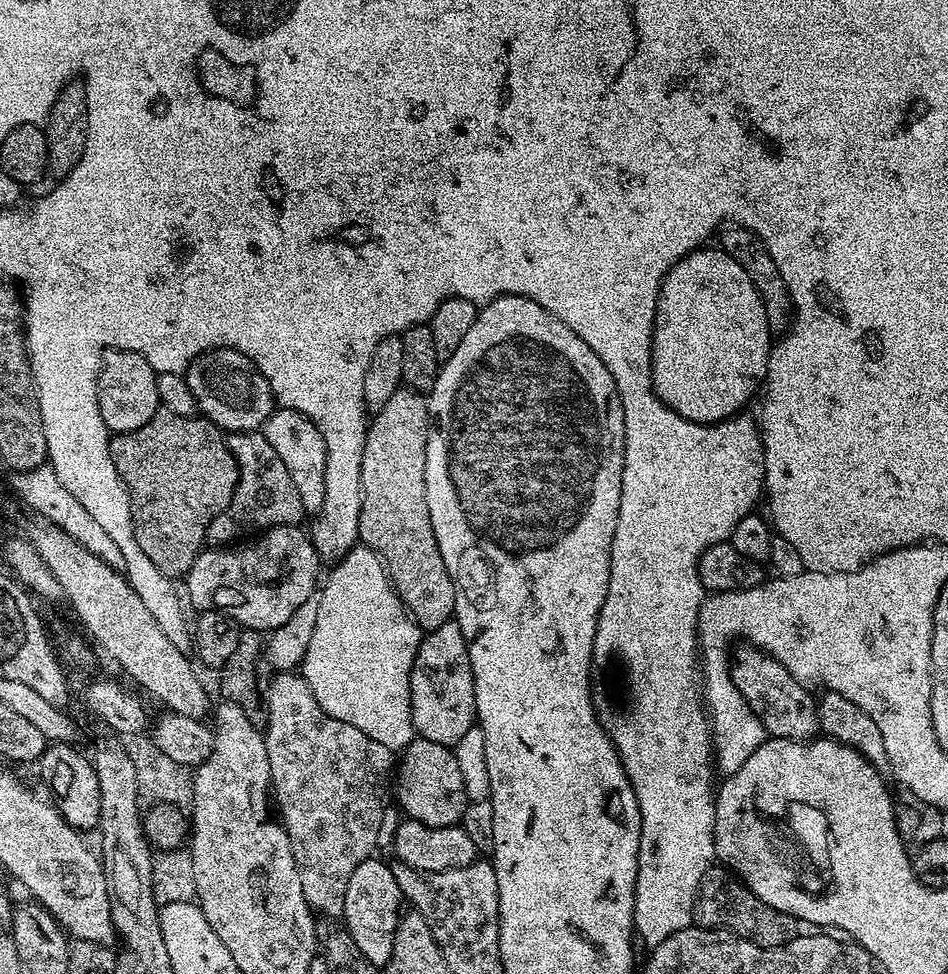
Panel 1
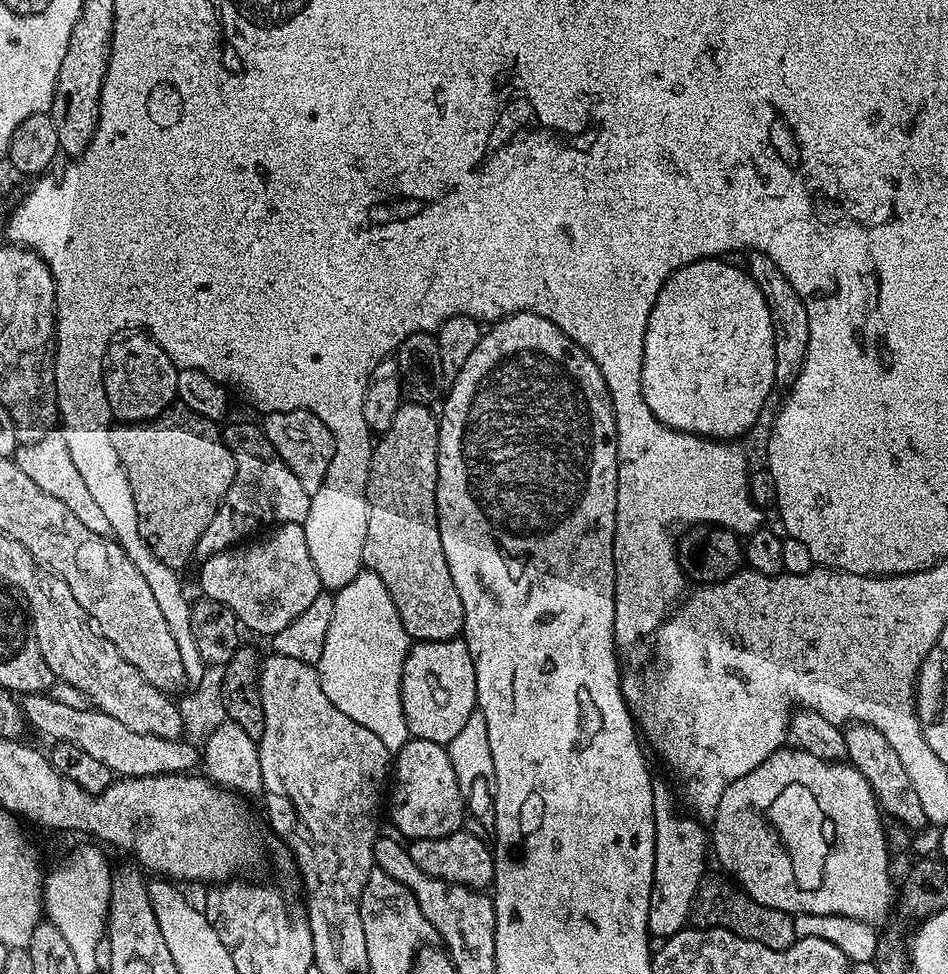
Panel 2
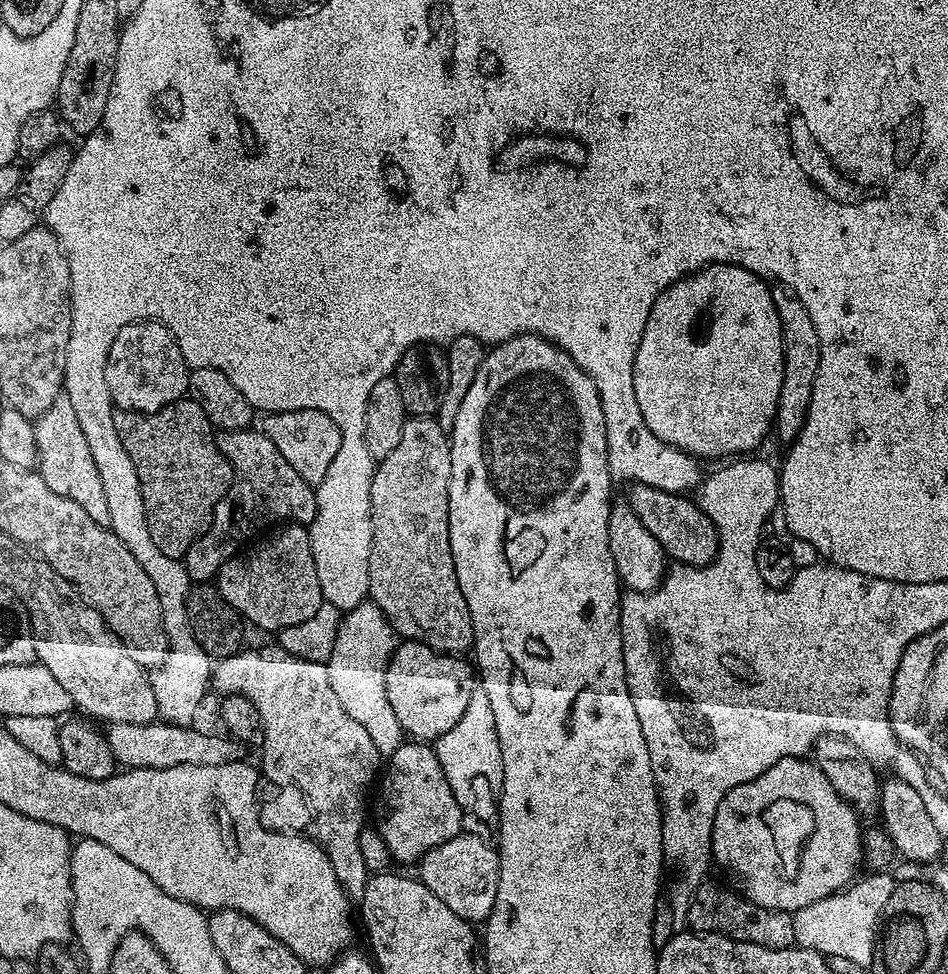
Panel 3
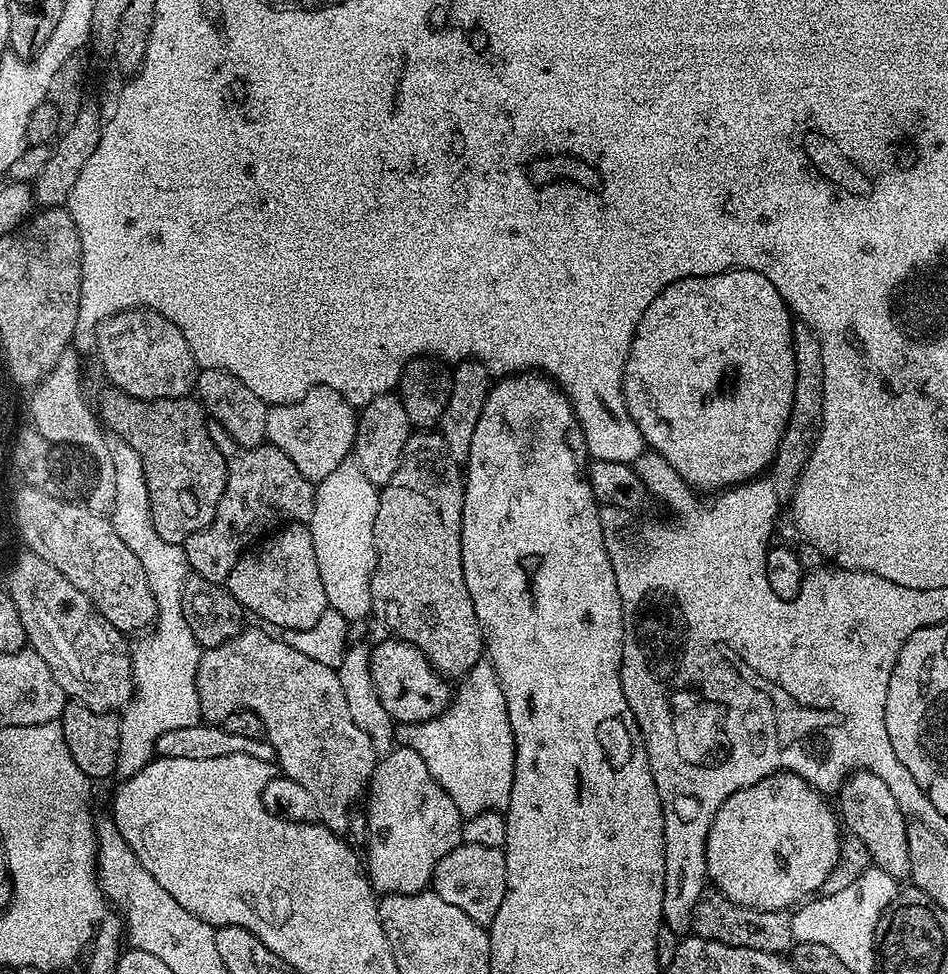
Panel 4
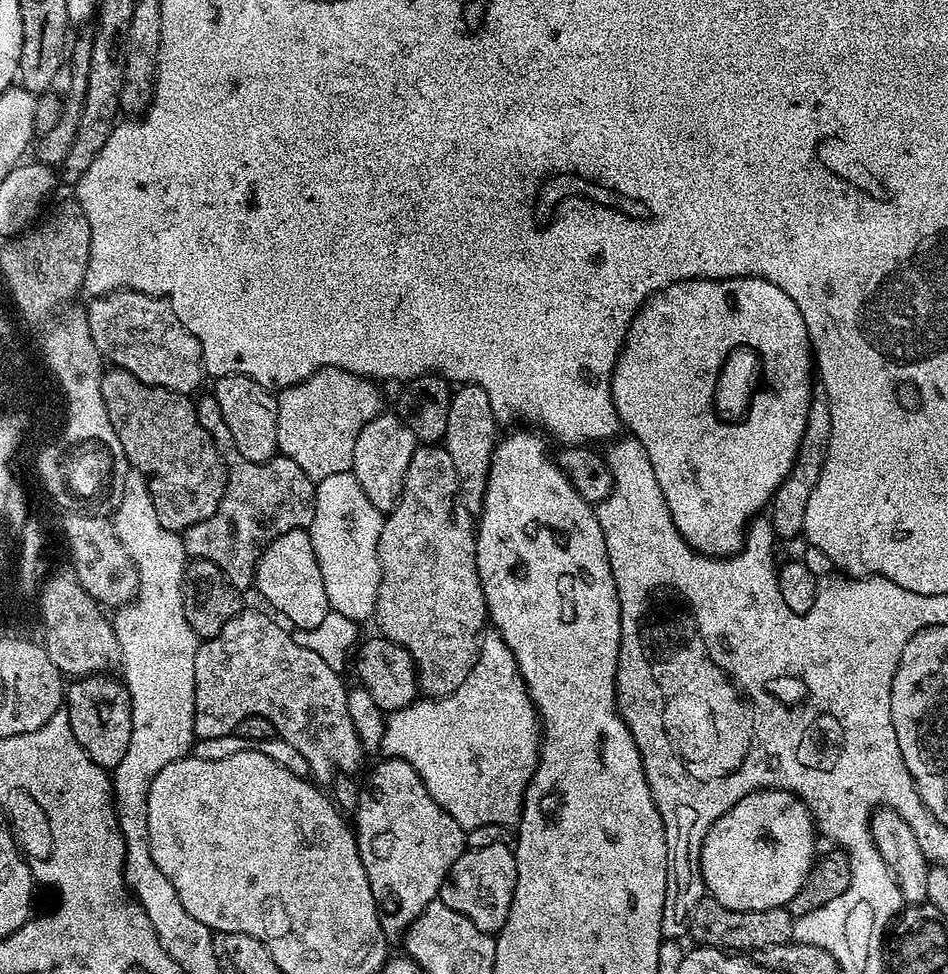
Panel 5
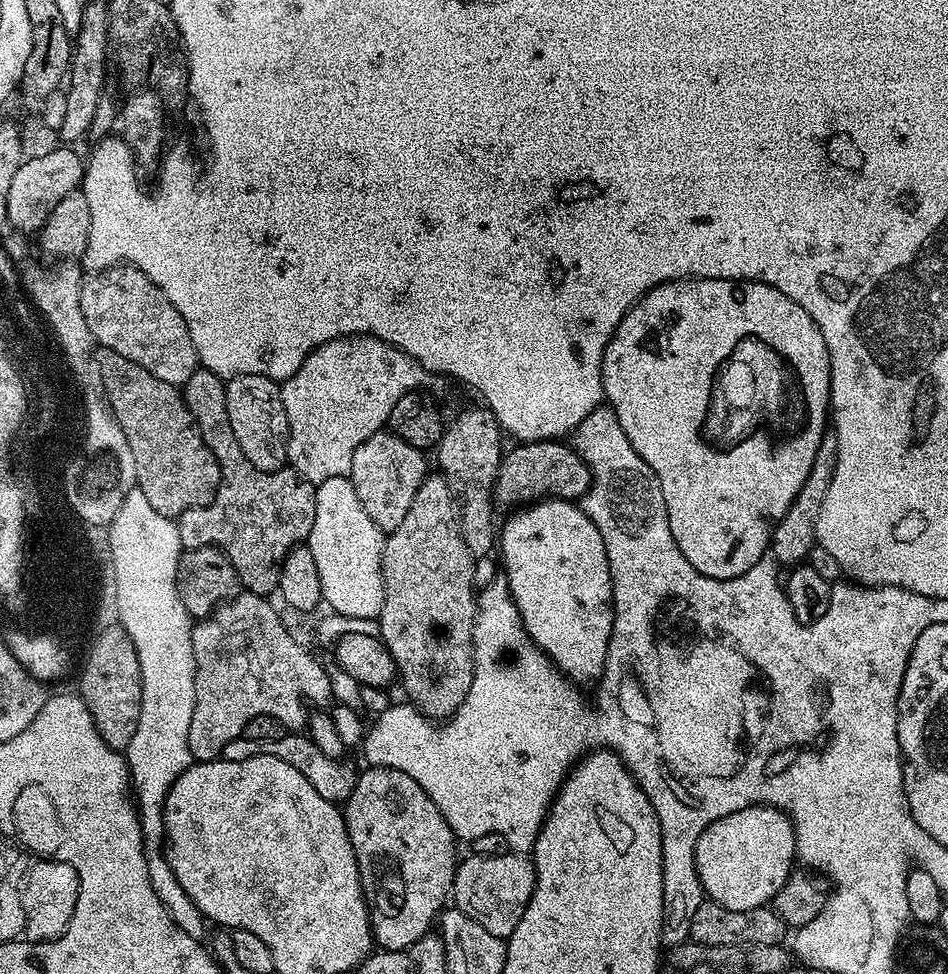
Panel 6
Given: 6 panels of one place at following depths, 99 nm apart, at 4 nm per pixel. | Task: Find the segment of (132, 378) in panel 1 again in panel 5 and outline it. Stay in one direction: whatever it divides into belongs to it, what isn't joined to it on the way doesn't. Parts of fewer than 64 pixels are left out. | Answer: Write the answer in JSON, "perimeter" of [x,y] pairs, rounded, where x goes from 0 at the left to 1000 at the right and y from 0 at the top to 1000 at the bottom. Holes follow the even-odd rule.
{"perimeter":[[[128,296],[124,300],[113,300],[111,304],[94,307],[92,310],[94,312],[91,312],[91,319],[95,331],[95,343],[99,347],[99,355],[103,355],[107,367],[115,375],[141,384],[141,388],[146,388],[158,396],[167,396],[195,405],[206,403],[206,398],[217,390],[213,355],[209,351],[209,347],[205,347],[205,343],[200,343],[200,339],[196,339],[196,335],[192,335],[192,331],[188,331],[188,322],[184,322],[184,318],[177,313],[176,308],[153,300]]]}

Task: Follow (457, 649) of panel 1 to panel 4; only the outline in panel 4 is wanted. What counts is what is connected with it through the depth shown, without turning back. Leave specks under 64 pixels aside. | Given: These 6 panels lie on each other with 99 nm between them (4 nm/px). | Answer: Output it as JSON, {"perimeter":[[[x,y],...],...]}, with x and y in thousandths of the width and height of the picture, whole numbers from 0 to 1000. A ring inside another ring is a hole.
{"perimeter":[[[408,655],[402,661],[392,661],[388,675],[390,676],[390,698],[393,700],[395,708],[403,721],[404,728],[419,744],[429,745],[431,743],[444,743],[450,739],[457,739],[460,735],[465,735],[473,720],[477,718],[479,710],[475,705],[474,699],[465,694],[455,680],[445,671],[445,667],[441,667],[432,659],[427,657],[419,657],[417,655]]]}

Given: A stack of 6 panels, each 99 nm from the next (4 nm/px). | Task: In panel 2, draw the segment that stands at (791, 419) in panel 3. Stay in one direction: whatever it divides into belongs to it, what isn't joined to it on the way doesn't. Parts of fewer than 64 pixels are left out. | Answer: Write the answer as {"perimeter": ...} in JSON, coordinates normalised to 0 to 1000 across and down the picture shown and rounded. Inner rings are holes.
{"perimeter":[[[790,258],[787,278],[791,285],[804,298],[804,306],[808,306],[808,314],[812,314],[812,331],[816,335],[816,376],[819,377],[819,393],[823,396],[834,395],[840,384],[848,374],[852,348],[854,347],[854,326],[850,322],[850,314],[846,306],[842,306],[842,298],[833,294],[833,285],[821,277],[821,272],[808,261]]]}

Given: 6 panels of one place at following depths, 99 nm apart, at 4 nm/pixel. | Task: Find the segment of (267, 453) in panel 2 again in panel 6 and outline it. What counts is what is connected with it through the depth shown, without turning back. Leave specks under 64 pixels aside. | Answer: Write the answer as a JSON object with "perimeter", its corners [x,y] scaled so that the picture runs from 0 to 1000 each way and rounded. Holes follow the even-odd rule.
{"perimeter":[[[208,377],[205,384],[192,396],[194,412],[209,433],[209,441],[213,441],[213,450],[217,458],[226,466],[232,479],[232,498],[228,509],[222,517],[196,524],[185,535],[188,540],[188,552],[191,564],[232,563],[241,570],[247,585],[251,589],[254,601],[269,612],[286,613],[295,602],[295,582],[309,563],[320,560],[331,540],[331,520],[333,518],[333,498],[320,493],[306,478],[294,480],[292,485],[277,485],[255,466],[255,458],[251,458],[251,450],[247,450],[247,441],[243,441],[243,429],[238,421],[237,391],[227,386],[218,378]]]}

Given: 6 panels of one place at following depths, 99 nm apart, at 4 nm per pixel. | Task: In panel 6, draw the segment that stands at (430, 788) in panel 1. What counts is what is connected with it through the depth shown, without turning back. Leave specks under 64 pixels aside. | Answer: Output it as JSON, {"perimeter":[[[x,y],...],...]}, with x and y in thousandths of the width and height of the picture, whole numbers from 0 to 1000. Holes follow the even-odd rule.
{"perimeter":[[[385,787],[376,798],[373,811],[362,822],[361,833],[369,864],[373,869],[373,881],[378,885],[378,897],[384,911],[392,943],[392,964],[404,976],[424,975],[447,961],[453,960],[462,937],[474,927],[477,907],[481,900],[481,857],[475,852],[470,840],[454,823],[449,811],[424,791]]]}

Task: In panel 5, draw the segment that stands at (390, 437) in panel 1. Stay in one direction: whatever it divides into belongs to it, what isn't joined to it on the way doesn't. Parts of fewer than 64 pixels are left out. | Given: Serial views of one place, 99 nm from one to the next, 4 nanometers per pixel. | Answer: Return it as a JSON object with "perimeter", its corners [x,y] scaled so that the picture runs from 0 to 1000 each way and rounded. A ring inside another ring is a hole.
{"perimeter":[[[444,455],[437,462],[437,470],[432,470],[432,483],[428,483],[428,491],[424,499],[422,513],[414,522],[412,526],[405,530],[403,548],[399,552],[399,573],[401,574],[401,601],[399,602],[399,618],[397,619],[397,630],[395,641],[398,641],[400,652],[408,657],[415,657],[420,663],[424,663],[435,672],[435,679],[439,685],[439,700],[442,709],[451,717],[463,717],[474,715],[496,692],[500,680],[506,670],[506,655],[513,645],[513,633],[515,623],[511,621],[508,610],[508,598],[504,593],[502,584],[502,543],[500,541],[500,530],[492,524],[488,513],[485,512],[485,496],[483,487],[479,483],[479,470],[475,470],[472,460],[464,456]]]}

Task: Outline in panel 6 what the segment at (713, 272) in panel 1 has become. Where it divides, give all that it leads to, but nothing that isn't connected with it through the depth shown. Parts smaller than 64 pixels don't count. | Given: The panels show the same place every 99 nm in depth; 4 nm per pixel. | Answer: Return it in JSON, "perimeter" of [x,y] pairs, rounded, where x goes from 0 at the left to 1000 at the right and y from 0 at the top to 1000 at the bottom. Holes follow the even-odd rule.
{"perimeter":[[[742,285],[706,287],[705,291],[696,292],[685,298],[659,322],[654,334],[648,339],[646,349],[639,355],[635,368],[635,392],[637,393],[637,411],[646,418],[648,425],[652,425],[652,433],[656,433],[656,441],[660,441],[660,450],[665,450],[665,458],[669,458],[669,462],[673,462],[673,466],[679,471],[681,478],[686,478],[686,483],[690,483],[690,487],[698,499],[698,511],[703,515],[707,548],[711,548],[711,556],[715,556],[715,565],[719,565],[719,569],[724,569],[724,577],[728,577],[728,581],[732,581],[732,585],[758,595],[769,595],[787,589],[787,585],[791,585],[791,581],[795,581],[795,577],[800,577],[800,573],[804,573],[811,566],[814,557],[814,543],[819,535],[827,531],[829,524],[833,524],[841,505],[844,504],[845,493],[852,488],[854,478],[859,478],[863,458],[871,447],[871,440],[876,435],[876,363],[871,359],[871,347],[867,347],[867,339],[863,339],[859,326],[854,326],[854,322],[850,322],[850,318],[846,318],[846,314],[842,314],[842,310],[829,306],[829,302],[825,302],[825,298],[816,298],[816,294],[805,292],[802,287],[745,287]]]}

